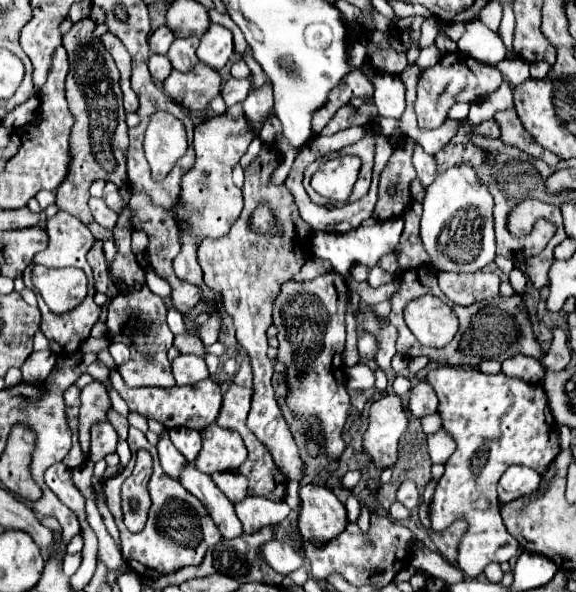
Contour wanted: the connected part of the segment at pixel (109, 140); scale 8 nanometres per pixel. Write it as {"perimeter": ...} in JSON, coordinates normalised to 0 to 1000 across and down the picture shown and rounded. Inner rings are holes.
{"perimeter":[[[148,29],[127,39],[120,56],[109,59],[109,79],[120,90],[120,127],[116,127],[116,171],[120,184],[130,194],[130,215],[123,225],[123,282],[116,302],[99,319],[99,350],[120,363],[141,370],[165,404],[182,407],[196,404],[196,394],[165,377],[155,356],[155,316],[168,302],[196,306],[207,316],[220,313],[220,208],[214,160],[207,147],[207,117],[193,100],[193,90],[179,79],[172,66],[161,63],[165,35]]]}

